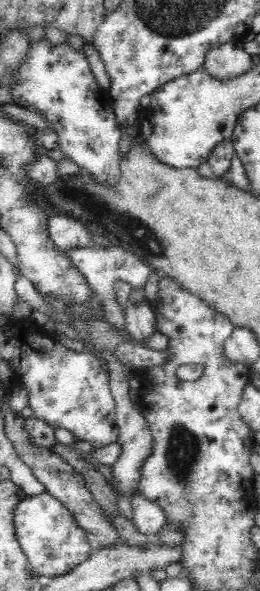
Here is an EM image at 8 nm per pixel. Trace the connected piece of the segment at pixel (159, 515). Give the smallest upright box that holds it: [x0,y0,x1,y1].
[131,490,167,539]

